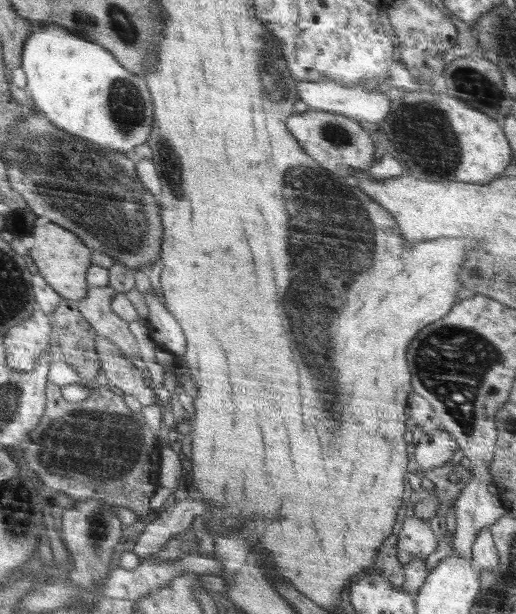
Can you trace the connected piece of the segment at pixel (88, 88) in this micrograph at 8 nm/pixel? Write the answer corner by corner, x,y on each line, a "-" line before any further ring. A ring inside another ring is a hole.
64,25
38,26
37,31
27,41
23,56
22,68
28,73
30,97
42,107
54,125
64,131
90,139
104,149
132,155
136,147
148,143
154,121
156,121
156,104
149,81
145,76
130,71
106,46
88,41
78,34
70,33

